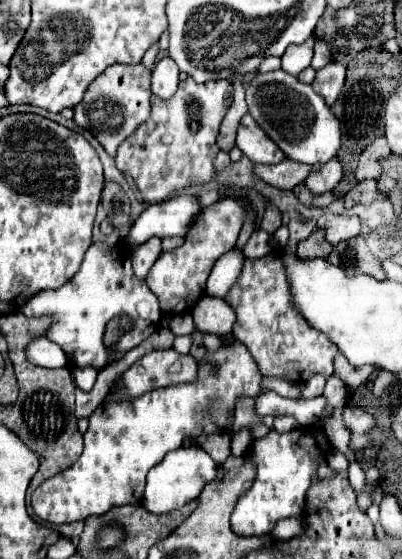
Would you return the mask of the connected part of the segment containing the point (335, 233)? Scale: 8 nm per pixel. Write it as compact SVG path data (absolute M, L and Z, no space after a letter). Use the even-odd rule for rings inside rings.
M323 214L319 218L317 226L325 230L325 238L333 246L343 242L343 240L355 238L361 230L357 216L337 216L337 214Z

